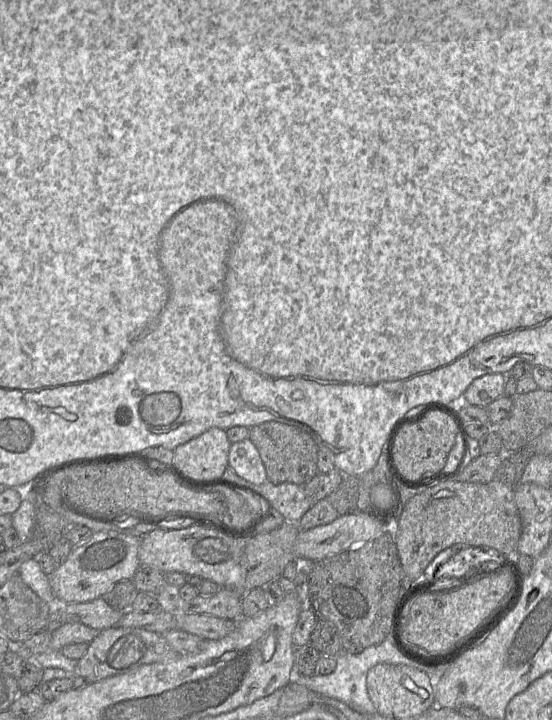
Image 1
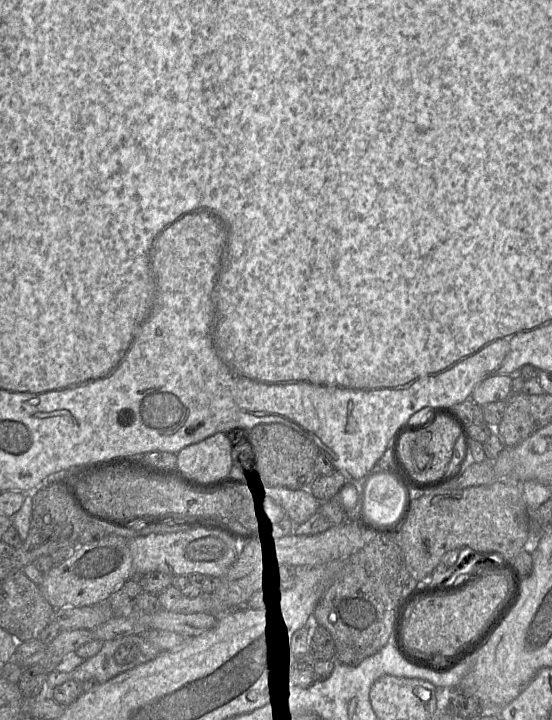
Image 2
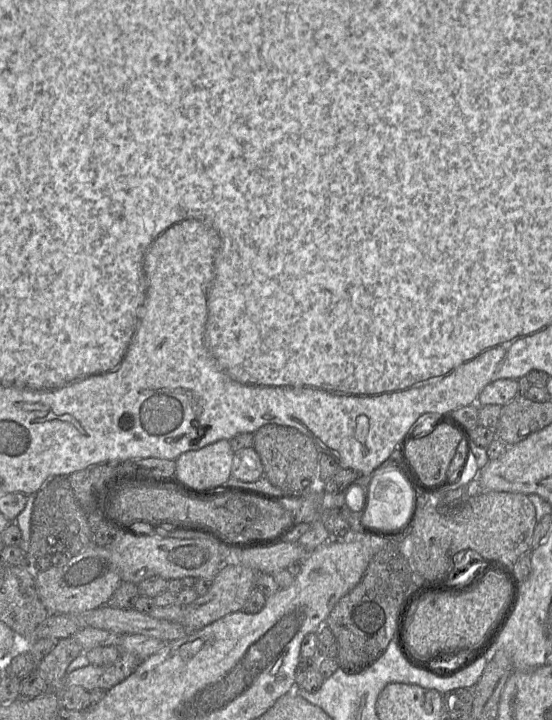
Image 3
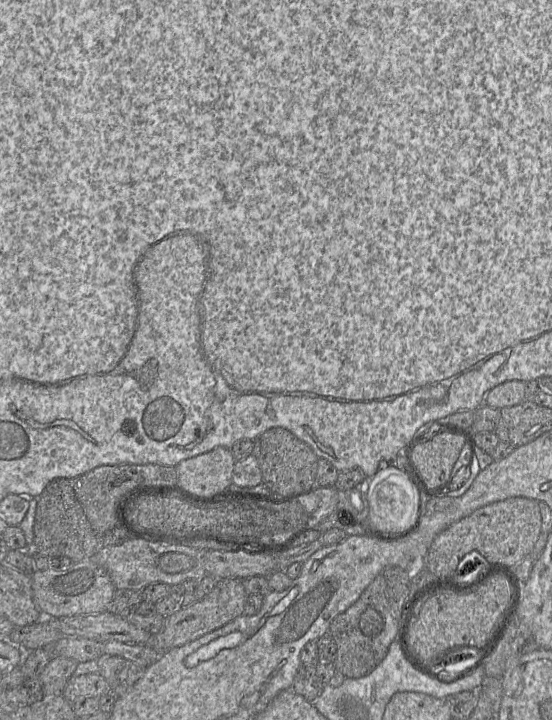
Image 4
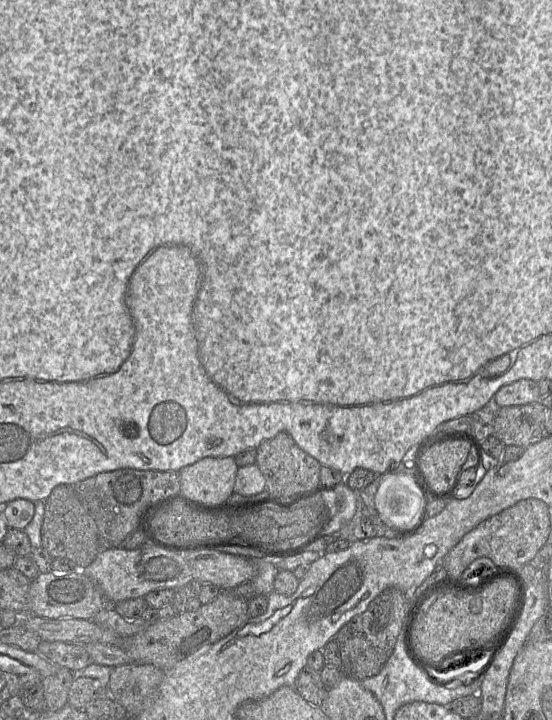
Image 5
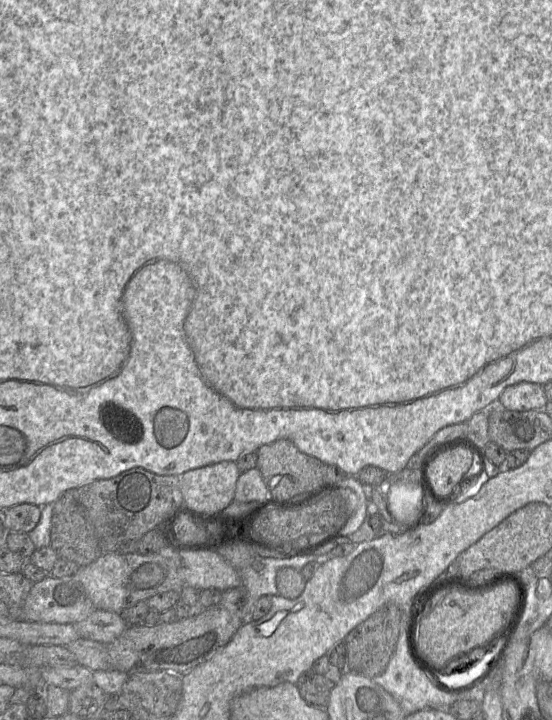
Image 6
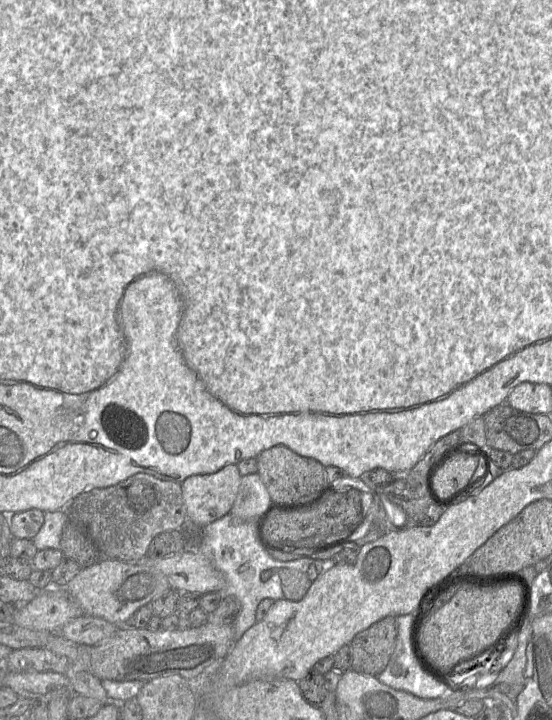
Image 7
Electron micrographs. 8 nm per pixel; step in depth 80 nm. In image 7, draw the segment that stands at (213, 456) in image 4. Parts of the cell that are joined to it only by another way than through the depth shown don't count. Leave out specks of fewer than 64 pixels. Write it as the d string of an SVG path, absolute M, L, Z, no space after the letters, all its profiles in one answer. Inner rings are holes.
M229 464L212 474L197 474L187 477L182 483L182 497L188 530L200 528L230 513L237 496L241 474L237 464Z

